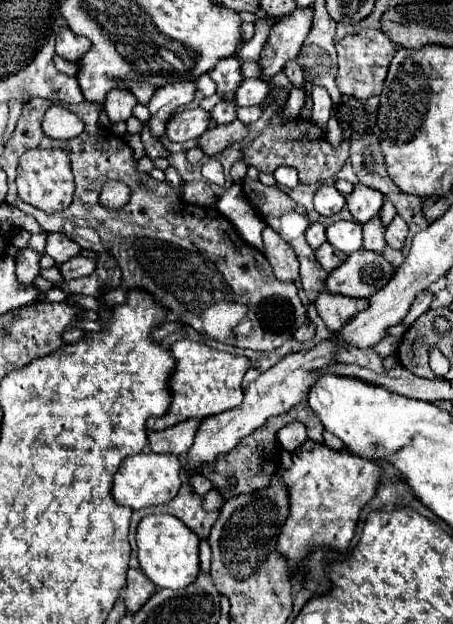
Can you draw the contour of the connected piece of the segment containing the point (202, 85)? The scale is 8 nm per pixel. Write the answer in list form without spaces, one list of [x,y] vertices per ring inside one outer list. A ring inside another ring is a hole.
[[[208,73],[201,75],[197,80],[197,89],[204,95],[204,97],[212,96],[216,93],[216,84],[212,81]]]

